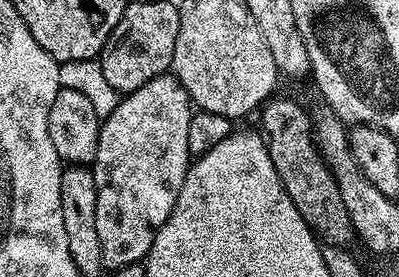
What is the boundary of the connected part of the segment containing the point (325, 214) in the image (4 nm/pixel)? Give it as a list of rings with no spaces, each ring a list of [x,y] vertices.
[[[271,97],[261,107],[262,127],[260,127],[260,133],[268,148],[268,156],[272,156],[272,164],[278,173],[282,190],[288,192],[292,204],[296,204],[296,212],[300,212],[300,216],[304,216],[304,220],[309,224],[311,230],[325,245],[349,247],[351,245],[349,242],[353,243],[356,235],[350,226],[348,208],[344,208],[344,196],[340,196],[340,188],[332,176],[330,165],[320,156],[318,145],[314,142],[311,117],[302,111],[300,103],[293,102],[290,98],[278,97]]]

